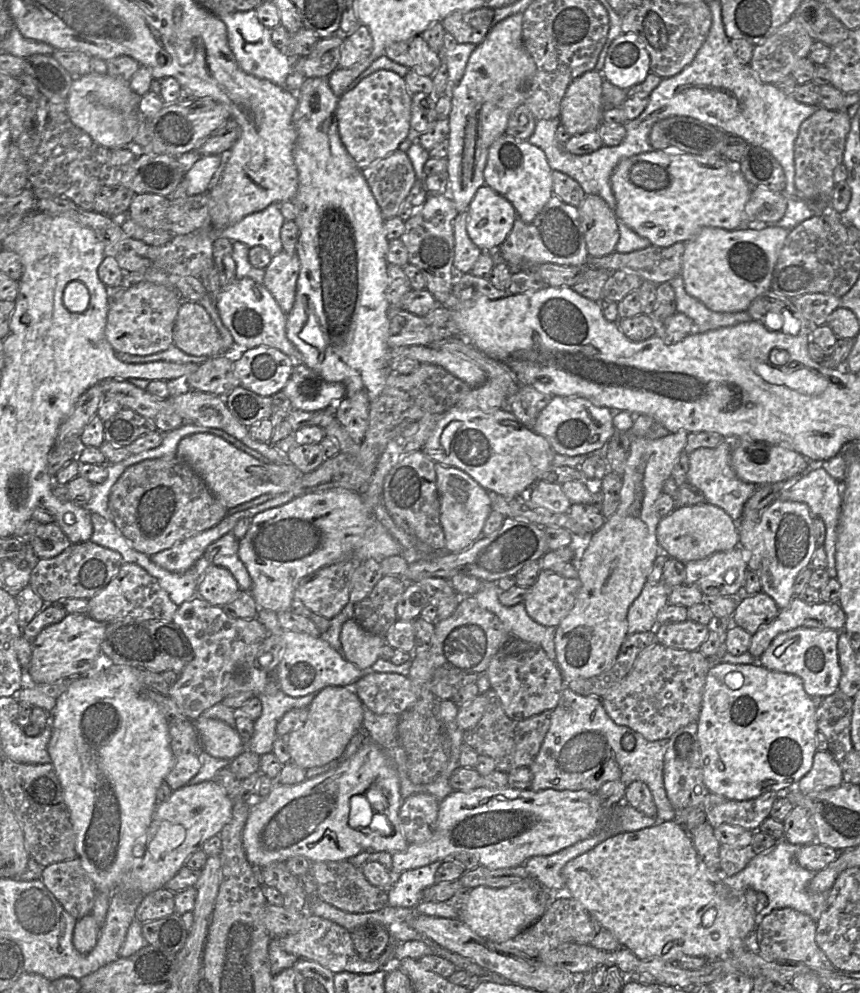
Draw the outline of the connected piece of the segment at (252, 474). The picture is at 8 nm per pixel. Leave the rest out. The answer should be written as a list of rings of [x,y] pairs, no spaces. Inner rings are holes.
[[[196,433],[181,439],[176,457],[185,461],[201,477],[212,495],[226,509],[248,502],[262,494],[274,496],[286,492],[304,474],[290,462],[258,460],[223,438],[210,433]]]

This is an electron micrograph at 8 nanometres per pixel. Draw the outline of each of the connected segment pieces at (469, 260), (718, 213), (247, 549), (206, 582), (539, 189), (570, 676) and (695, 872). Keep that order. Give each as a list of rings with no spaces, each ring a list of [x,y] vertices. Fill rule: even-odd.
[[[459,212],[454,219],[454,259],[453,267],[459,273],[470,273],[474,263],[483,253],[467,233],[468,212]]]
[[[652,150],[625,158],[615,167],[610,182],[617,203],[617,218],[659,247],[686,243],[705,227],[735,230],[743,226],[747,220],[745,205],[752,191],[739,163],[721,155],[694,155],[680,151]]]
[[[333,488],[295,497],[256,514],[251,519],[246,535],[239,540],[238,556],[251,577],[252,587],[249,593],[258,607],[277,613],[289,611],[294,590],[304,576],[349,558],[359,561],[373,558],[379,563],[386,557],[401,555],[401,551],[398,541],[365,505],[362,494],[345,488]]]
[[[219,566],[209,567],[197,588],[197,595],[213,606],[222,607],[232,602],[239,585],[231,572]]]
[[[505,133],[489,148],[483,175],[485,185],[509,200],[525,223],[532,222],[554,194],[552,169],[545,153],[528,140],[519,140]]]
[[[679,431],[659,439],[637,438],[629,446],[618,509],[586,541],[576,566],[580,590],[572,610],[555,630],[555,662],[566,682],[603,673],[618,656],[628,634],[628,609],[641,593],[654,560],[661,553],[657,527],[662,518],[656,511],[656,500],[684,451],[687,438],[688,432]]]
[[[672,820],[672,821],[665,821],[665,822],[659,822],[659,823],[657,823],[657,824],[656,824],[656,825],[653,825],[653,826],[651,826],[651,827],[647,827],[647,828],[643,828],[643,829],[640,829],[640,830],[637,830],[637,831],[632,831],[632,832],[622,832],[622,833],[619,833],[619,834],[616,834],[616,835],[614,835],[614,836],[612,836],[612,837],[609,837],[609,838],[607,838],[607,839],[606,839],[606,840],[604,840],[604,841],[602,841],[602,842],[601,842],[601,843],[599,843],[599,844],[598,844],[598,845],[596,845],[596,846],[595,846],[595,847],[593,847],[593,848],[592,848],[592,849],[591,849],[591,850],[589,850],[589,851],[587,851],[587,852],[585,852],[585,853],[583,853],[583,854],[582,854],[582,855],[580,855],[580,856],[578,856],[578,857],[576,857],[576,858],[574,858],[574,859],[573,859],[573,860],[571,860],[571,861],[569,861],[569,862],[568,862],[568,863],[566,863],[566,864],[565,864],[565,866],[564,866],[564,867],[563,867],[563,870],[562,870],[562,875],[563,875],[563,877],[564,877],[564,879],[565,879],[565,889],[566,889],[566,890],[567,890],[567,891],[568,891],[568,892],[569,892],[569,893],[570,893],[570,895],[571,895],[571,897],[572,897],[572,898],[573,898],[573,899],[576,899],[576,900],[577,900],[577,901],[579,901],[579,902],[580,902],[580,903],[581,903],[581,904],[582,904],[582,905],[583,905],[583,907],[584,907],[584,908],[585,908],[585,909],[586,909],[586,910],[587,910],[587,911],[588,911],[588,912],[589,912],[589,913],[590,913],[590,914],[591,914],[591,915],[592,915],[592,916],[593,916],[593,917],[594,917],[594,918],[595,918],[595,919],[596,919],[596,920],[597,920],[597,921],[598,921],[598,923],[599,923],[599,924],[600,924],[600,925],[601,925],[601,926],[602,926],[602,927],[604,927],[604,928],[605,928],[605,929],[607,929],[607,930],[609,930],[609,931],[610,931],[610,932],[611,932],[611,933],[612,933],[612,934],[613,934],[613,935],[614,935],[614,936],[615,936],[615,937],[616,937],[616,938],[617,938],[617,940],[618,940],[618,941],[619,941],[619,943],[620,943],[620,944],[621,944],[621,946],[622,946],[622,947],[621,947],[621,948],[626,948],[626,949],[628,949],[628,950],[630,950],[630,951],[631,951],[631,952],[632,952],[632,953],[634,953],[634,954],[635,954],[635,955],[636,955],[636,956],[637,956],[637,957],[639,957],[639,958],[641,958],[641,959],[643,959],[643,958],[657,958],[657,959],[661,959],[661,960],[664,960],[664,961],[667,961],[667,962],[671,962],[671,963],[674,963],[674,962],[675,962],[675,961],[676,961],[676,960],[677,960],[677,959],[679,959],[679,958],[680,958],[680,957],[682,957],[682,956],[696,956],[696,957],[704,957],[704,958],[706,958],[706,959],[708,959],[708,960],[712,960],[712,959],[717,959],[717,958],[724,958],[724,957],[725,957],[725,956],[739,956],[739,955],[741,955],[741,954],[742,954],[742,953],[744,953],[744,952],[746,952],[746,951],[748,951],[748,950],[749,950],[749,949],[750,949],[750,947],[748,947],[748,937],[749,937],[749,936],[750,936],[750,934],[751,934],[751,933],[752,933],[752,932],[753,932],[753,931],[754,931],[754,929],[755,929],[755,928],[756,928],[756,926],[757,926],[757,924],[758,924],[758,914],[756,914],[756,912],[755,912],[755,911],[754,911],[754,909],[753,909],[753,908],[752,908],[752,907],[751,907],[751,906],[749,906],[749,905],[748,905],[748,904],[747,904],[747,902],[746,902],[746,899],[745,899],[745,896],[743,896],[743,895],[742,895],[742,896],[733,896],[733,895],[731,895],[731,894],[730,894],[730,891],[729,891],[729,890],[728,890],[728,889],[726,889],[726,888],[725,888],[725,887],[724,887],[724,886],[723,886],[723,885],[722,885],[722,884],[721,884],[721,883],[720,883],[720,882],[721,882],[721,881],[722,881],[722,880],[723,880],[723,879],[724,879],[724,877],[729,877],[729,876],[724,876],[724,874],[722,874],[722,872],[721,872],[721,871],[720,871],[720,870],[714,870],[714,869],[710,869],[710,868],[708,868],[708,867],[707,867],[707,866],[706,866],[706,865],[705,865],[705,864],[704,864],[704,863],[703,863],[703,861],[702,861],[702,860],[701,860],[701,859],[700,859],[700,858],[699,858],[699,856],[698,856],[698,854],[697,854],[697,852],[696,852],[696,850],[695,850],[695,847],[694,847],[694,845],[693,845],[693,842],[692,842],[692,839],[691,839],[691,837],[690,837],[690,834],[689,834],[689,833],[688,833],[688,832],[687,832],[687,830],[686,830],[686,829],[685,829],[685,828],[684,828],[684,827],[682,827],[682,826],[681,826],[681,825],[679,825],[679,824],[678,824],[678,823],[677,823],[677,822],[676,822],[676,821],[674,821],[674,820]]]

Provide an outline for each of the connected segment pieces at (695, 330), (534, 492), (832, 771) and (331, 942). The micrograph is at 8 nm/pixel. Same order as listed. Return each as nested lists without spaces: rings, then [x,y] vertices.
[[[681,275],[676,276],[669,283],[675,292],[676,312],[685,314],[692,320],[691,334],[705,333],[753,320],[747,311],[720,313],[708,309],[686,292]]]
[[[538,481],[527,492],[528,501],[553,513],[566,513],[573,504],[562,490],[562,485],[547,481]]]
[[[817,750],[810,771],[798,781],[797,787],[802,793],[810,793],[838,787],[842,783],[842,770],[832,754]]]
[[[311,913],[304,914],[302,925],[298,932],[285,937],[278,937],[278,941],[286,952],[298,958],[315,961],[333,974],[340,972],[372,974],[379,970],[389,972],[394,968],[398,968],[400,963],[394,958],[394,951],[398,943],[391,942],[376,960],[364,961],[355,951],[351,933],[346,928]]]

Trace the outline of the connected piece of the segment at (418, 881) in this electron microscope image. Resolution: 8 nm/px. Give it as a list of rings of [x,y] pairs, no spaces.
[[[443,861],[403,871],[387,892],[388,906],[415,908],[423,899],[423,891],[435,884],[435,873]]]

